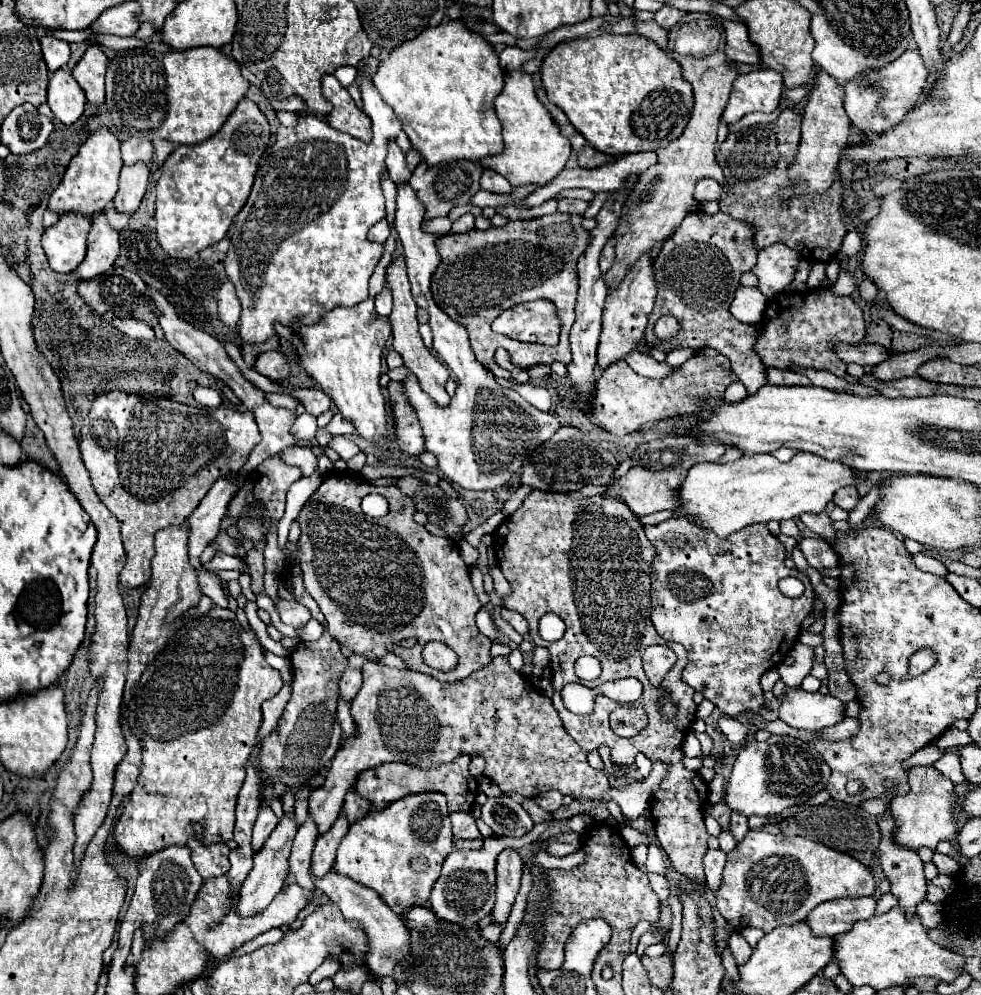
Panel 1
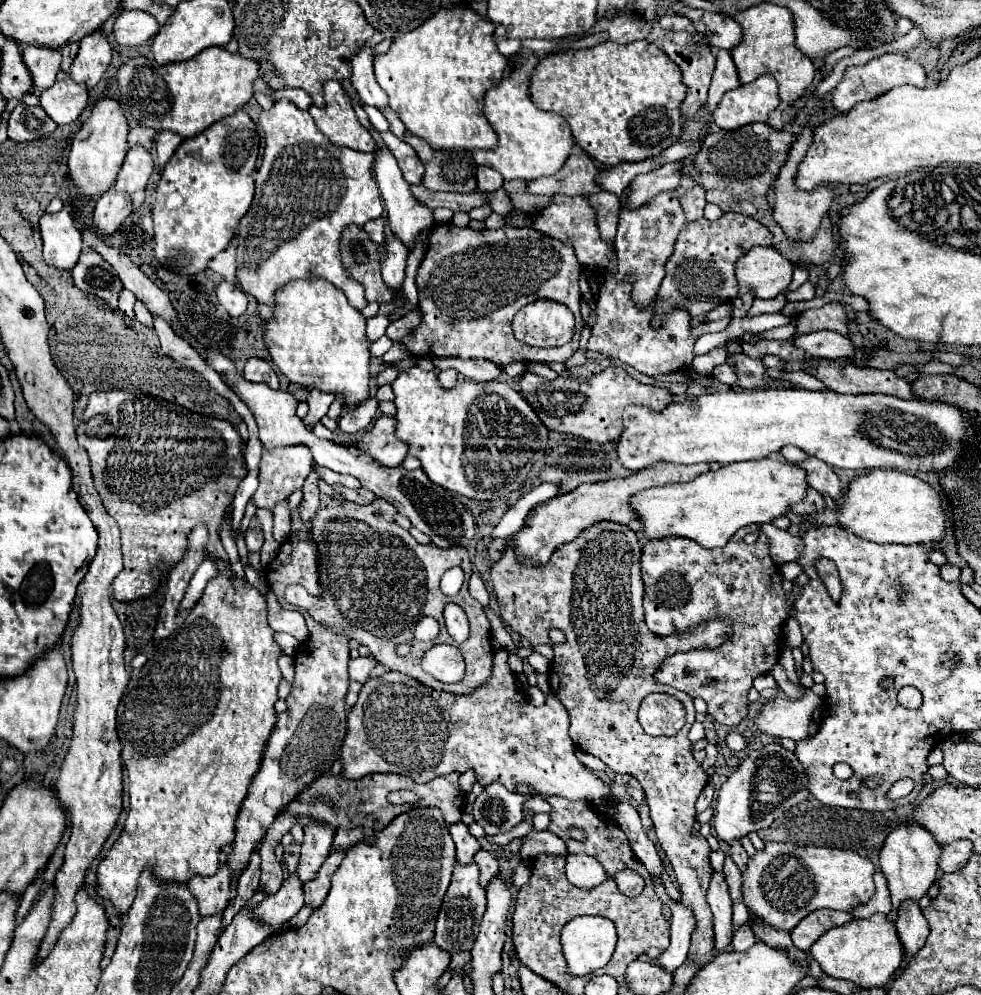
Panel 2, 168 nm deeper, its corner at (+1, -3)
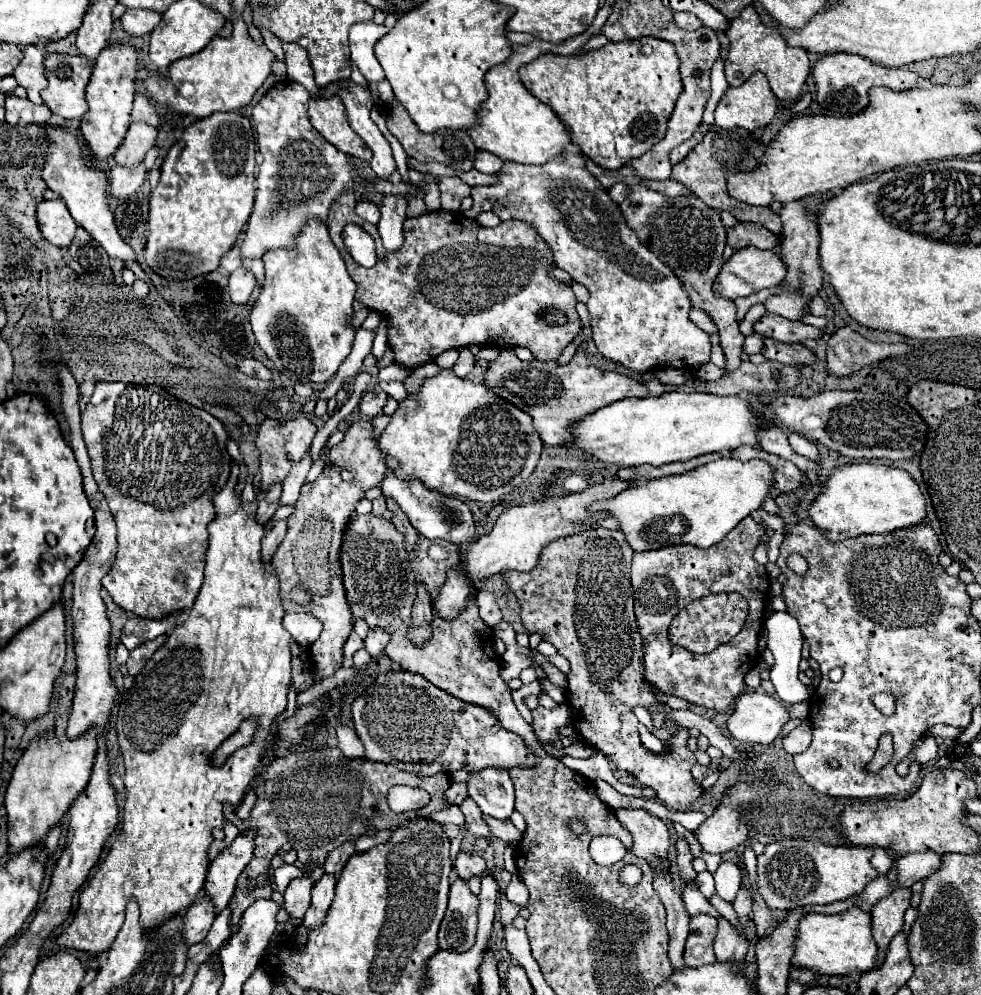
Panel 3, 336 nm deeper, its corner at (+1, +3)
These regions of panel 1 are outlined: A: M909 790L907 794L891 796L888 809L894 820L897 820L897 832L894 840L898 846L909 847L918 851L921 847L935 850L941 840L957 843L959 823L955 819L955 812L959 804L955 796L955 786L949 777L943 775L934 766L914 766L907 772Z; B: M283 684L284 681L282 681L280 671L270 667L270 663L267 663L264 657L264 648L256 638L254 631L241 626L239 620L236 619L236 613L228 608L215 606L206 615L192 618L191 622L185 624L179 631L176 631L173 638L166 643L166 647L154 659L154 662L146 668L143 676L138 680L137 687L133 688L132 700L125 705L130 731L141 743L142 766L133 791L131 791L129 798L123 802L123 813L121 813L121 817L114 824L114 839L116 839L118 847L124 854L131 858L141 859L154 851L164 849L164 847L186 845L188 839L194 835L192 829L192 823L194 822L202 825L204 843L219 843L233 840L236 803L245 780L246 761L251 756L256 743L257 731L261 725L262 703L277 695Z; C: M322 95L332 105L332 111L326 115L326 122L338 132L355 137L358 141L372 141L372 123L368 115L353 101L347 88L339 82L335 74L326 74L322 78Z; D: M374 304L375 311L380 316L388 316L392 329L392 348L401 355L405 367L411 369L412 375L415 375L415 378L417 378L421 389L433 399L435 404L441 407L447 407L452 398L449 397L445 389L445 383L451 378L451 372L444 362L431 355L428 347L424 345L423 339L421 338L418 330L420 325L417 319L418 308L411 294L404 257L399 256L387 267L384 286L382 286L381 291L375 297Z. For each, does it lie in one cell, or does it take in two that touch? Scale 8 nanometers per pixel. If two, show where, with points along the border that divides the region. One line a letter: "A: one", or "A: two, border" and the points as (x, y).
A: one
B: one
C: one
D: two, border (386, 281), (392, 293), (392, 308), (388, 315)

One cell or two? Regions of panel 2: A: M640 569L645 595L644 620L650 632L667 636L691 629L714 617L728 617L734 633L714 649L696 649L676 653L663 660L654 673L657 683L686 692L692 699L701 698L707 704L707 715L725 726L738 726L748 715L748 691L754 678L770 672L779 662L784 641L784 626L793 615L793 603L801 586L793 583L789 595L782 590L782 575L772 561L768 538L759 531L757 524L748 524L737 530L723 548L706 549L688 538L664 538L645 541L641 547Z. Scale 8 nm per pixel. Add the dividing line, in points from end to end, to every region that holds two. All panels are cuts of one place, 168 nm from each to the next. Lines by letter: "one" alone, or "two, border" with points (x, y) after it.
A: one

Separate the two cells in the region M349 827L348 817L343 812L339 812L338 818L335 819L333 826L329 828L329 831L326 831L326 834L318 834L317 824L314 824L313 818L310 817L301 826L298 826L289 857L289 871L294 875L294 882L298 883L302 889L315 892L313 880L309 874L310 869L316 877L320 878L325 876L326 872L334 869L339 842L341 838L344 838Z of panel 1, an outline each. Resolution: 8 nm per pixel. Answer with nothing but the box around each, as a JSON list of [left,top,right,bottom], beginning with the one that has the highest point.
[[310,812,350,877],[289,817,317,892]]

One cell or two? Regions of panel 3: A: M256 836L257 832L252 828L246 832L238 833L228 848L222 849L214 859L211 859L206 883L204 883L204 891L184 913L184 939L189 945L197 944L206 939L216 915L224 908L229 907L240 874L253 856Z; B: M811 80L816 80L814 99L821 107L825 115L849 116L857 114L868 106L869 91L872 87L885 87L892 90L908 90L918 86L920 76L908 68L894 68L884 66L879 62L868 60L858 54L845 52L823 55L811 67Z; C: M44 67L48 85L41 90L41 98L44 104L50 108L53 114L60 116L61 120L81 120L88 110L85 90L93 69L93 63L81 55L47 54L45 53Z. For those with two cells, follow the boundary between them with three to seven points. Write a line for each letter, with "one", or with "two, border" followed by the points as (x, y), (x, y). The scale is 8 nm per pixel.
A: two, border (203, 893), (207, 893), (214, 901), (214, 911), (216, 914)
B: one
C: one

